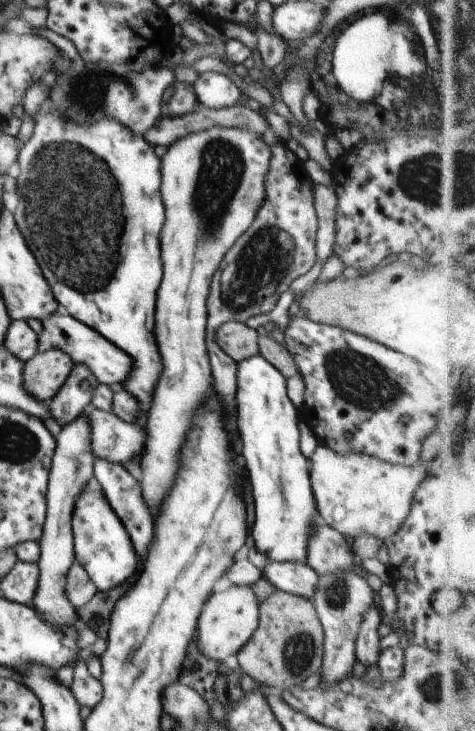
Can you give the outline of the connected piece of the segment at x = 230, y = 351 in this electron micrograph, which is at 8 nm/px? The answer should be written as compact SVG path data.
M240 321L224 322L216 330L216 342L222 350L237 363L259 353L258 337L260 331L250 328Z

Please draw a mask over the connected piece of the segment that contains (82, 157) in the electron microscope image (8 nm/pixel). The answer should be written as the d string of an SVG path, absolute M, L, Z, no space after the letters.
M48 100L36 112L32 136L22 145L20 154L18 154L20 174L17 178L16 193L19 196L19 201L13 213L15 222L18 225L18 230L22 232L22 236L26 238L26 246L30 246L30 250L34 250L34 258L36 258L36 262L42 269L46 280L50 283L50 288L52 288L54 298L58 301L60 309L70 314L72 318L83 322L92 330L98 331L106 340L112 342L132 358L132 372L126 378L123 387L130 396L138 398L142 402L140 410L144 412L150 406L152 390L154 390L154 386L158 382L158 376L160 376L160 370L162 370L160 356L158 356L156 342L154 342L154 334L152 334L152 328L154 328L154 300L156 300L158 284L162 280L160 228L164 226L164 204L162 204L162 198L160 198L160 158L154 153L154 147L150 146L150 143L146 142L143 136L134 134L130 128L122 126L114 118L100 116L98 120L78 124L74 120L66 120L64 116L60 116L56 112L56 108L50 108L50 105L51 103Z

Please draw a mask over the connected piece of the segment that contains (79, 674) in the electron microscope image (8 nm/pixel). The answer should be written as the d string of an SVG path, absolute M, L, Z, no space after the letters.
M77 659L75 662L73 681L69 689L82 707L93 709L102 700L102 684L90 675L85 660Z

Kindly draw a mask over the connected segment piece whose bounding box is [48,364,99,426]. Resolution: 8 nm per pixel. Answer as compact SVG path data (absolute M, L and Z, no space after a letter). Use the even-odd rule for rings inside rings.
M75 364L62 388L48 401L51 416L60 426L70 424L91 406L98 385L98 380L86 366Z

